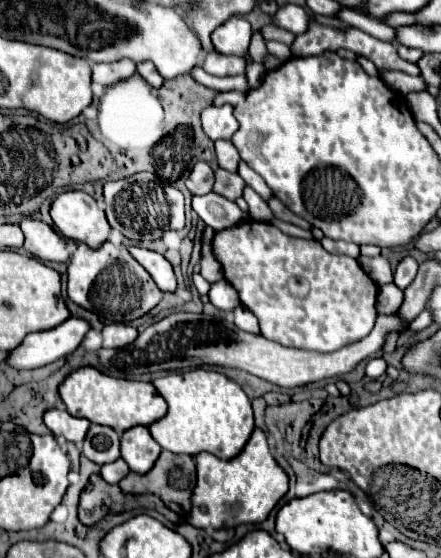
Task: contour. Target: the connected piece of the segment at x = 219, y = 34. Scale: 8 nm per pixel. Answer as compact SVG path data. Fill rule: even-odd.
M231 16L217 30L211 32L211 40L221 54L229 56L245 56L251 40L251 26L245 18Z

